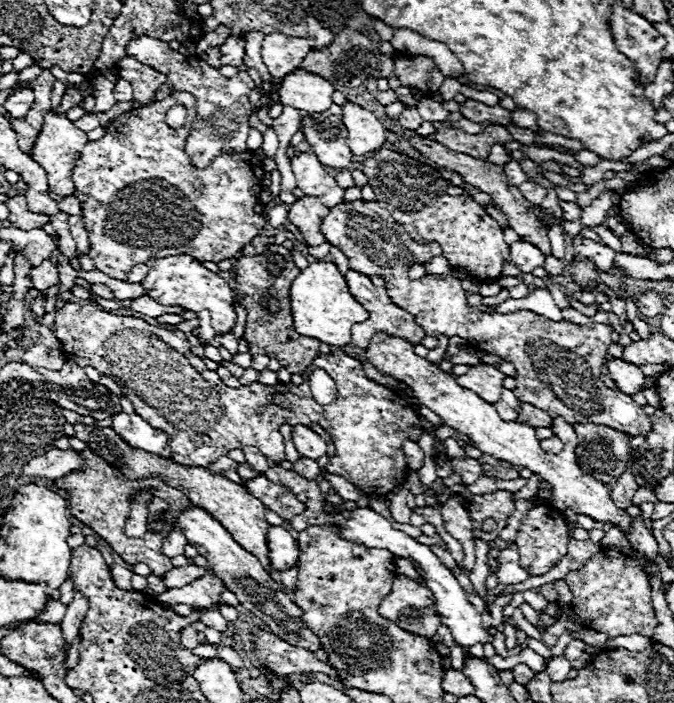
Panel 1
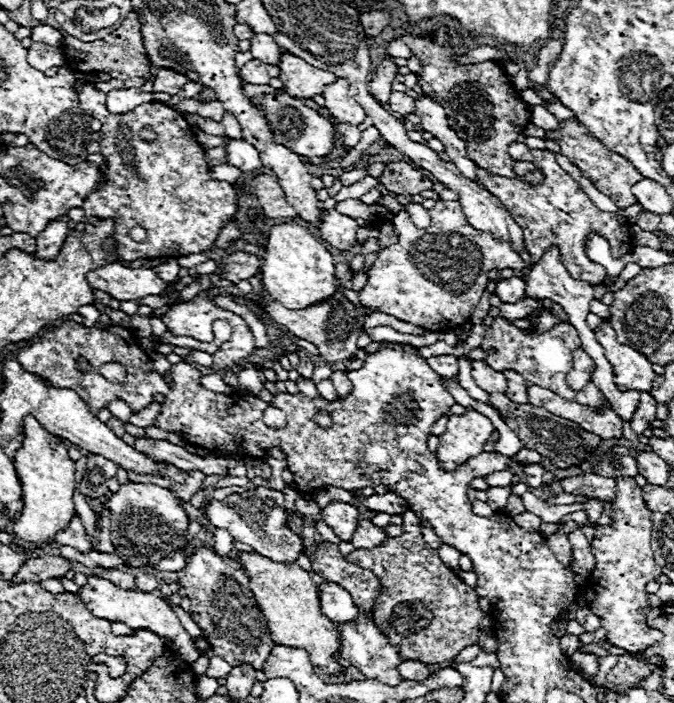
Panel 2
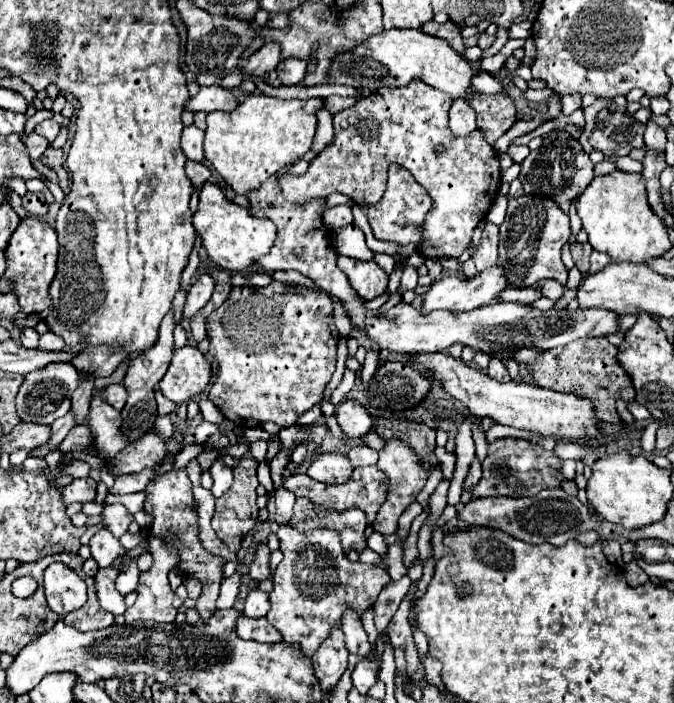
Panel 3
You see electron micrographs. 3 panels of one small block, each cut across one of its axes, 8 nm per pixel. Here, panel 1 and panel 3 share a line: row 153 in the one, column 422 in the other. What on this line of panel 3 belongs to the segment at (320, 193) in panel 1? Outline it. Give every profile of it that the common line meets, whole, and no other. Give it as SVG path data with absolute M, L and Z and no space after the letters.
M500 264L490 266L488 270L472 276L472 278L464 278L462 274L454 274L454 276L444 276L438 282L432 284L432 288L424 294L424 304L422 304L422 314L428 314L432 310L452 310L452 312L466 312L466 310L474 310L480 308L484 304L492 304L498 300L498 294L502 290L508 288L508 278L504 278L504 270L500 270Z

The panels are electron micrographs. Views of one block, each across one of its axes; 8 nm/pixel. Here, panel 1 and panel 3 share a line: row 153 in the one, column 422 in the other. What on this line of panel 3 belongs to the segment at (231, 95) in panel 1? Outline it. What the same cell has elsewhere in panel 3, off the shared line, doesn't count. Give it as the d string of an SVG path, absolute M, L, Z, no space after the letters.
M392 164L390 166L390 178L388 178L388 188L382 196L382 200L374 206L368 208L368 222L378 240L392 240L398 244L420 244L422 242L422 222L428 216L428 210L432 208L428 192L412 178L408 170L402 166Z

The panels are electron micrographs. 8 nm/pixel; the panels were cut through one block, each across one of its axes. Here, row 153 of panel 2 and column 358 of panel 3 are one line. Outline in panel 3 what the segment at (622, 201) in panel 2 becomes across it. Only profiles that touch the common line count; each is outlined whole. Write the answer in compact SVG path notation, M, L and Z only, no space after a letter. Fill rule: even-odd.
M286 522L278 528L276 534L280 538L284 560L274 572L274 588L270 592L272 608L266 618L284 636L284 642L298 642L304 654L312 656L316 648L328 638L330 628L340 626L344 610L352 604L352 608L362 614L376 602L390 576L380 566L348 560L342 550L338 530L314 528L300 532L294 524ZM340 564L346 564L346 570Z

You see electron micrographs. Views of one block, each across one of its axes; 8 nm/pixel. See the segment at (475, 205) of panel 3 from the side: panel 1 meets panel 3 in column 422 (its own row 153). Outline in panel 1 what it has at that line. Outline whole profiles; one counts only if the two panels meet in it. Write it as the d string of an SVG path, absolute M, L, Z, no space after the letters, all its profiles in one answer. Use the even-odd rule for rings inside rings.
M174 92L166 100L122 114L106 128L104 138L82 150L72 180L86 216L96 270L126 280L134 264L154 256L188 252L196 260L234 258L266 226L268 220L254 212L262 194L262 160L248 150L222 154L208 168L196 168L184 150L194 120L196 98L190 92ZM176 104L188 108L186 128L180 130L164 124L166 110Z

